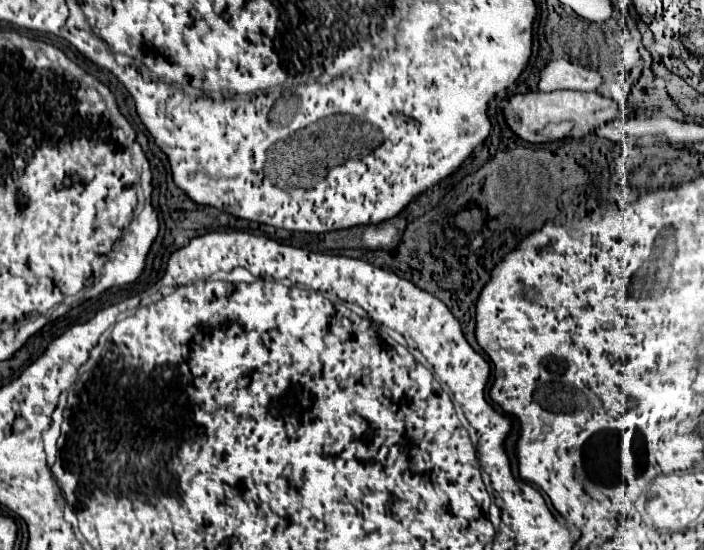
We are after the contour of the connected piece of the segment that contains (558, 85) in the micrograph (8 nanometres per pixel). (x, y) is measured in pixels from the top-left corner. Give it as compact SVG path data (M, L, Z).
M556 58L542 70L538 88L544 92L554 92L554 90L594 92L602 84L604 84L604 78L596 70L590 70L580 64L572 64L564 58Z

